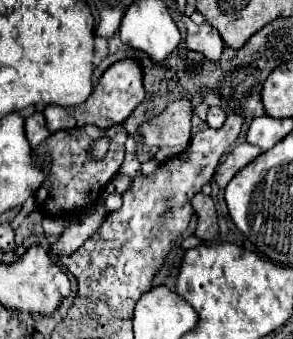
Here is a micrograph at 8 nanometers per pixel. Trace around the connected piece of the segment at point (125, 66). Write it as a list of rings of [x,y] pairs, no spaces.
[[[125,58],[115,62],[109,70],[113,70],[111,74],[103,74],[99,78],[99,82],[93,88],[93,94],[79,106],[75,108],[59,108],[59,106],[45,106],[43,116],[47,120],[47,128],[51,132],[55,130],[63,130],[63,128],[79,128],[85,124],[95,124],[99,128],[109,128],[113,124],[119,124],[123,120],[129,118],[129,114],[133,112],[133,108],[143,100],[143,74],[141,68],[135,60]]]

